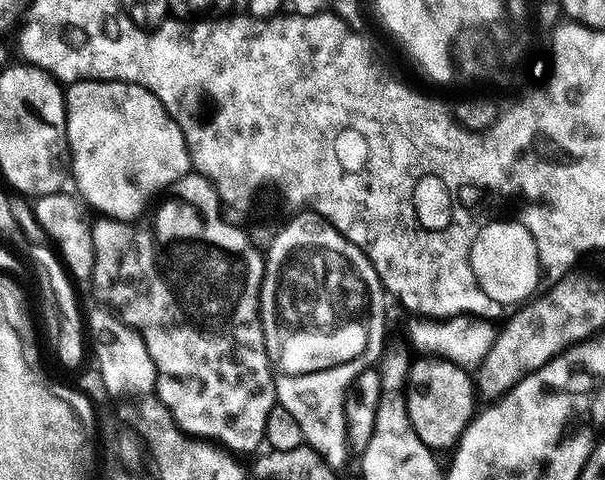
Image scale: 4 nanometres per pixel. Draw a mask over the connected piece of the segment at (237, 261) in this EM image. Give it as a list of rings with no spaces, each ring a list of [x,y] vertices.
[[[190,173],[184,175],[179,181],[175,181],[164,198],[152,208],[152,211],[144,221],[133,222],[104,217],[92,220],[91,245],[94,249],[95,261],[91,286],[93,286],[94,293],[97,294],[98,301],[101,302],[98,304],[108,305],[116,314],[125,311],[125,316],[121,318],[122,321],[129,327],[134,327],[136,331],[140,331],[141,337],[147,345],[147,353],[153,351],[151,361],[155,361],[155,369],[161,367],[161,374],[157,376],[155,388],[156,398],[160,399],[164,407],[171,413],[173,422],[180,431],[192,435],[195,439],[212,441],[214,444],[224,447],[226,451],[242,453],[241,451],[254,450],[253,452],[256,452],[258,450],[256,447],[265,443],[267,413],[271,413],[271,409],[278,406],[277,390],[273,380],[275,372],[267,357],[265,338],[261,328],[261,282],[265,272],[265,255],[249,240],[248,232],[243,229],[235,229],[235,225],[225,219],[225,216],[222,215],[221,199],[217,196],[217,188],[214,187],[211,180],[206,179],[203,175]]]

